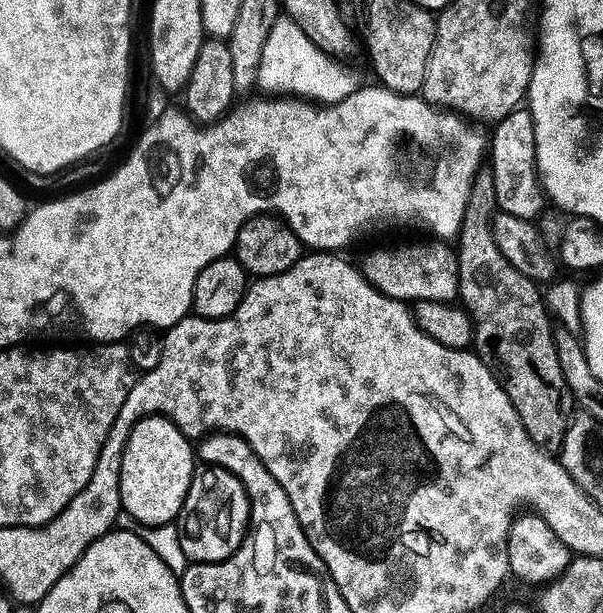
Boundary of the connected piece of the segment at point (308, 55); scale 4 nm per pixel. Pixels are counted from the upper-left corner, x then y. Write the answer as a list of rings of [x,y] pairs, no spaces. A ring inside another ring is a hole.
[[[280,18],[265,43],[258,84],[265,95],[274,98],[297,98],[333,106],[358,92],[362,81],[352,69],[342,68],[332,56],[319,49],[296,23],[289,18]]]

